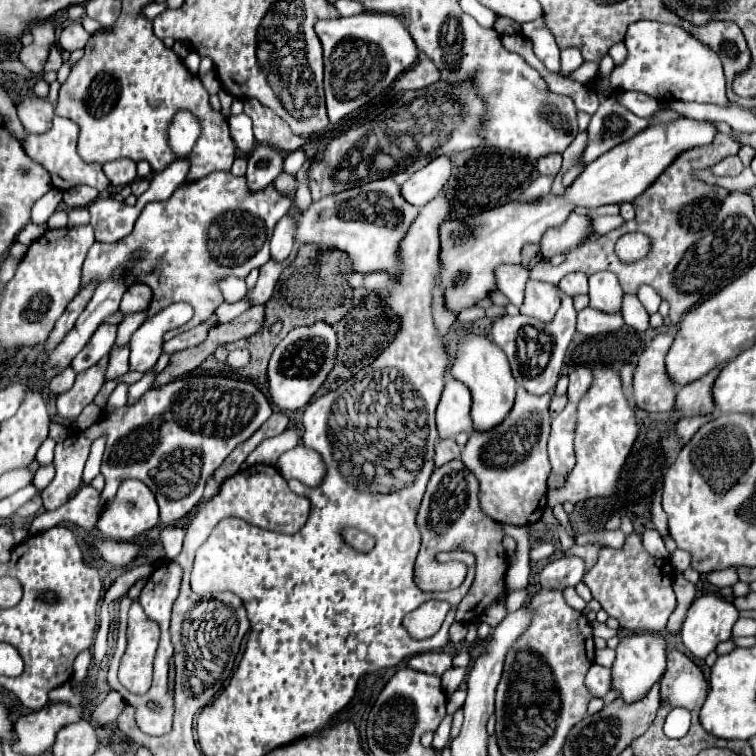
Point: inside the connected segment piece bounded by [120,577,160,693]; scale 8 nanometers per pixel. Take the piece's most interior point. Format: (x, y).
(136, 672)

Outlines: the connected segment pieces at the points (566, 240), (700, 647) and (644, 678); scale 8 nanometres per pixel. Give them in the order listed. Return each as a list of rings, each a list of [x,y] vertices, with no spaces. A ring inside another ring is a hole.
[[[570,213],[570,217],[560,225],[560,227],[550,227],[542,241],[542,257],[554,257],[554,255],[562,255],[566,253],[566,249],[570,251],[572,247],[582,245],[588,235],[592,235],[592,223],[590,223],[590,215],[578,215],[578,213]]]
[[[708,593],[690,605],[680,637],[686,649],[698,657],[706,659],[708,653],[716,649],[718,643],[732,637],[732,625],[738,619],[738,609],[724,601],[722,597]]]
[[[632,633],[620,639],[616,647],[616,661],[612,665],[614,693],[624,697],[626,703],[636,701],[646,693],[666,671],[666,639],[656,633]]]

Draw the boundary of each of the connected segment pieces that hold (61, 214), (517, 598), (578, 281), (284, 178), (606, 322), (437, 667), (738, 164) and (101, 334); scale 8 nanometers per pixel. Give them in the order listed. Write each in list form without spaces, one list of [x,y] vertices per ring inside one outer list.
[[[66,209],[56,211],[56,213],[48,219],[48,227],[50,227],[50,229],[64,229],[64,227],[68,227],[68,213],[66,213]]]
[[[528,587],[518,589],[518,591],[512,591],[512,593],[510,593],[510,597],[508,597],[508,605],[506,605],[508,613],[510,613],[510,611],[514,611],[514,609],[520,609],[522,605],[526,605],[526,603],[528,603],[528,599],[530,599],[530,591],[528,591]]]
[[[570,273],[566,275],[558,287],[570,295],[570,297],[576,297],[576,295],[586,295],[588,293],[588,277],[584,273]]]
[[[280,173],[278,175],[278,181],[272,183],[278,191],[290,195],[294,199],[294,191],[296,191],[296,177],[294,175],[288,175],[288,173]]]
[[[586,307],[578,313],[576,329],[586,337],[594,337],[594,335],[602,335],[602,333],[612,333],[612,331],[620,329],[622,325],[624,325],[624,321],[622,321],[620,313],[610,315],[610,313],[602,313],[592,307]]]
[[[420,653],[408,659],[406,663],[410,669],[414,671],[422,671],[428,675],[444,675],[444,671],[448,671],[452,667],[452,655],[448,653]]]
[[[726,157],[724,161],[720,161],[718,165],[712,167],[712,173],[718,177],[736,177],[742,173],[742,169],[744,169],[744,165],[738,157]]]
[[[110,323],[100,325],[100,327],[94,331],[92,339],[88,341],[88,345],[86,345],[86,347],[74,357],[74,361],[70,363],[72,369],[74,369],[76,373],[80,373],[80,371],[84,371],[84,369],[96,365],[104,355],[108,355],[110,347],[114,345],[114,339],[116,339],[116,325],[110,325]]]

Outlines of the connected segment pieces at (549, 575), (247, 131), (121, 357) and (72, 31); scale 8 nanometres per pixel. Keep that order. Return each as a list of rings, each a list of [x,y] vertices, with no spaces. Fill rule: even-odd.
[[[564,555],[552,563],[548,563],[542,573],[538,575],[538,581],[544,589],[564,589],[574,587],[582,581],[582,575],[586,571],[584,559],[576,555]]]
[[[240,113],[240,115],[232,117],[228,121],[228,125],[230,125],[230,133],[232,133],[232,139],[236,141],[238,149],[248,153],[256,145],[256,139],[252,135],[252,119],[248,115]]]
[[[128,345],[122,347],[122,349],[114,349],[112,355],[110,355],[110,363],[108,363],[108,369],[106,369],[106,381],[112,381],[112,379],[118,379],[122,377],[124,373],[128,373]]]
[[[74,21],[74,23],[70,23],[68,27],[62,29],[62,33],[58,37],[58,45],[62,47],[62,51],[70,53],[70,51],[76,51],[76,49],[84,49],[88,39],[90,39],[90,33],[84,31],[80,21]]]

